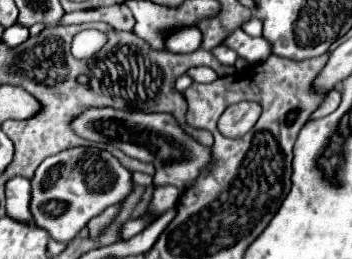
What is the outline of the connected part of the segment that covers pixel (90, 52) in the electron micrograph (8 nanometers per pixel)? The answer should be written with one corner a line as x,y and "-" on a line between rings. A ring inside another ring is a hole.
83,30
76,34
71,43
71,53
77,59
88,59
103,48
105,34
99,30

